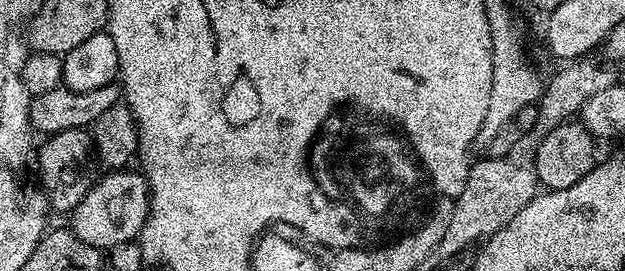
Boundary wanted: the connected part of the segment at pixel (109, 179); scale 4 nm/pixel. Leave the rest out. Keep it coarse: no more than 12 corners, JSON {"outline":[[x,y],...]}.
{"outline":[[108,171],[70,214],[70,228],[107,251],[135,242],[148,180]]}

